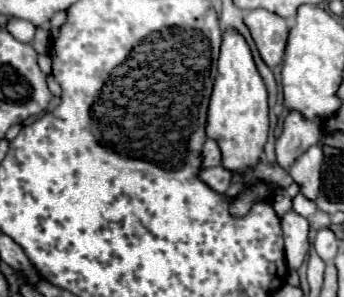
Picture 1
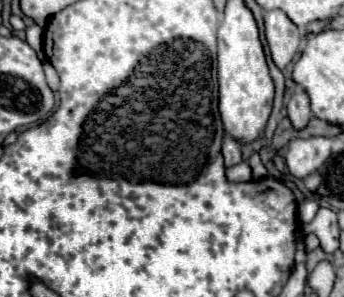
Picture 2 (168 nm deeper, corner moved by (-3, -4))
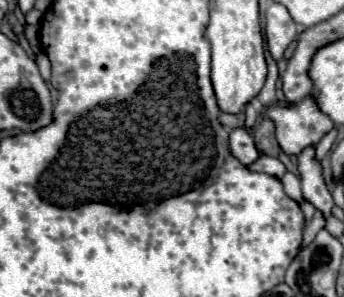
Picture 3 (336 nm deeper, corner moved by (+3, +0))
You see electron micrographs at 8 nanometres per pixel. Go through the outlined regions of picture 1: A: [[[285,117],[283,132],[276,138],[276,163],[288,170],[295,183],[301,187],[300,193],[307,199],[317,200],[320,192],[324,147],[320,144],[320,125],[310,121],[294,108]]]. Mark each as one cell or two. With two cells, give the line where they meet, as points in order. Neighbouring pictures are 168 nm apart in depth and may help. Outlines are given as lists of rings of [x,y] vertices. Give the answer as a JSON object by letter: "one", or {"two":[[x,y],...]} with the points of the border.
{"A":{"two":[[318,143],[312,143],[290,165],[288,170]]}}

